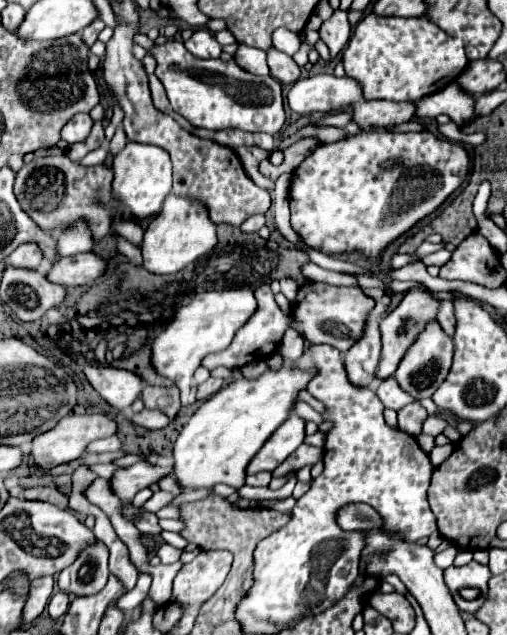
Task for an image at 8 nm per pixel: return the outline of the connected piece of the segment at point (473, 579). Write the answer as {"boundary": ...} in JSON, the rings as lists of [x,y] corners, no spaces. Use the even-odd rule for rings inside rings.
{"boundary":[[[471,560],[465,566],[449,566],[445,570],[445,584],[447,584],[451,596],[455,598],[455,604],[461,610],[467,610],[471,614],[485,602],[485,598],[487,598],[487,580],[489,578],[491,578],[489,568],[481,566],[475,560]],[[461,588],[477,588],[479,596],[475,600],[465,600],[459,594]]]}

